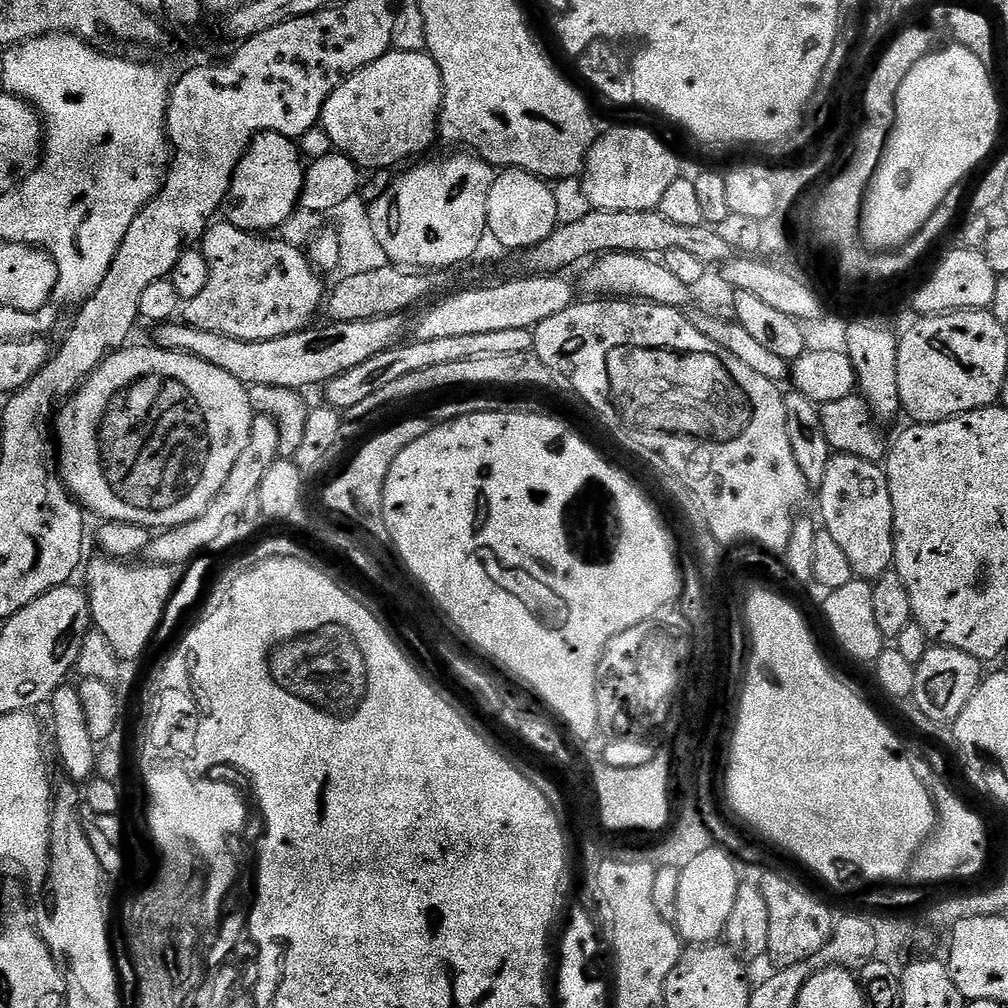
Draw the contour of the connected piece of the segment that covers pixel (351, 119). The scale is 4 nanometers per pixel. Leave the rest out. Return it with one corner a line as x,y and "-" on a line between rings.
393,50
346,78
330,94
320,124
333,149
356,161
361,169
392,168
437,139
443,106
444,83
434,58
427,51

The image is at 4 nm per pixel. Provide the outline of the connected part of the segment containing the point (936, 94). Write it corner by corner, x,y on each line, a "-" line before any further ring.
953,43
952,48
944,48
941,52
932,52
929,56
920,56
916,65
906,74
902,86
896,92
896,120
892,123
892,133
889,134
884,153
881,154
880,165
872,178
872,183
868,185
867,195
863,202
863,216
861,218
861,233
863,240
871,249
897,250
903,247
913,236
927,224
927,220
934,214
943,199
950,193
954,186
964,184
967,176
987,158
992,152
992,147
996,144
996,135
1000,132
1000,100
996,97
996,88
992,85
993,73
970,50
966,50
958,43

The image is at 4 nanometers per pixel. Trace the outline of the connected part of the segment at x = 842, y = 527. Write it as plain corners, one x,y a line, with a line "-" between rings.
833,455
818,496
823,531
829,532
837,540
839,548
850,561
853,577
869,582
879,580
893,567
896,559
894,506
887,471
869,460

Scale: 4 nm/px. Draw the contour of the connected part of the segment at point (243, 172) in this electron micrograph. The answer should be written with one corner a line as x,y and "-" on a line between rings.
262,132
253,136
252,143
244,151
240,165
232,175
227,219
247,232
275,233
301,207
300,195
304,189
305,171
306,164
295,139
277,132

